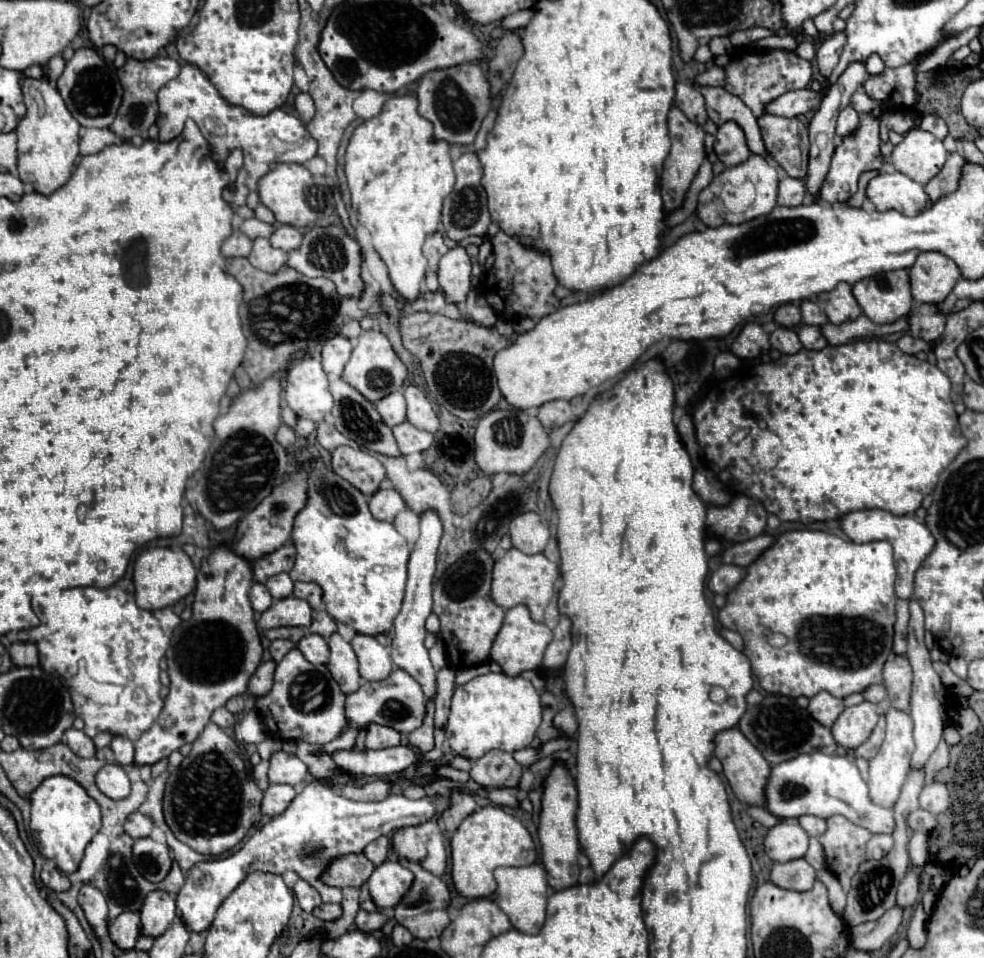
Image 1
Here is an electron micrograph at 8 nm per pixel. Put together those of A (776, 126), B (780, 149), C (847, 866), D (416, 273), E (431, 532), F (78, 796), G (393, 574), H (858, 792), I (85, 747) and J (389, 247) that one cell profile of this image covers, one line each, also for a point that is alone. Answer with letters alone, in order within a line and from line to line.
A B
C
D J
E
F
G
H
I

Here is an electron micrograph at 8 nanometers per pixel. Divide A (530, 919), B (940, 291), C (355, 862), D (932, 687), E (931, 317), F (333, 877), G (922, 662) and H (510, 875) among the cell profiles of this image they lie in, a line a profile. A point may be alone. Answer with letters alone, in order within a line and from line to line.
A H
B
C F
D G
E

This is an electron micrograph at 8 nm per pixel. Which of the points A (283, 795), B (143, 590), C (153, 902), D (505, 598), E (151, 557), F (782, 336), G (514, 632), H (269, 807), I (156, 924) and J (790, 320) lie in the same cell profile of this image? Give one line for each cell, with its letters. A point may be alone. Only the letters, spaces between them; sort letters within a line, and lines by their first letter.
A H
B E
C I
D
F
G
J

